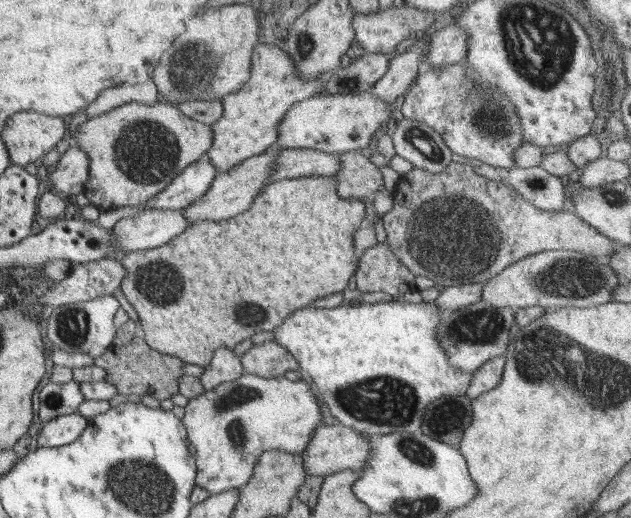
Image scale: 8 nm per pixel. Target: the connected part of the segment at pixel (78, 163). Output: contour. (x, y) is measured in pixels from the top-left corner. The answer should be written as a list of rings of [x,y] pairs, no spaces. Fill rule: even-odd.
[[[71,144],[69,148],[61,150],[59,161],[50,173],[53,191],[59,191],[68,199],[84,190],[89,177],[90,155],[79,146]]]

